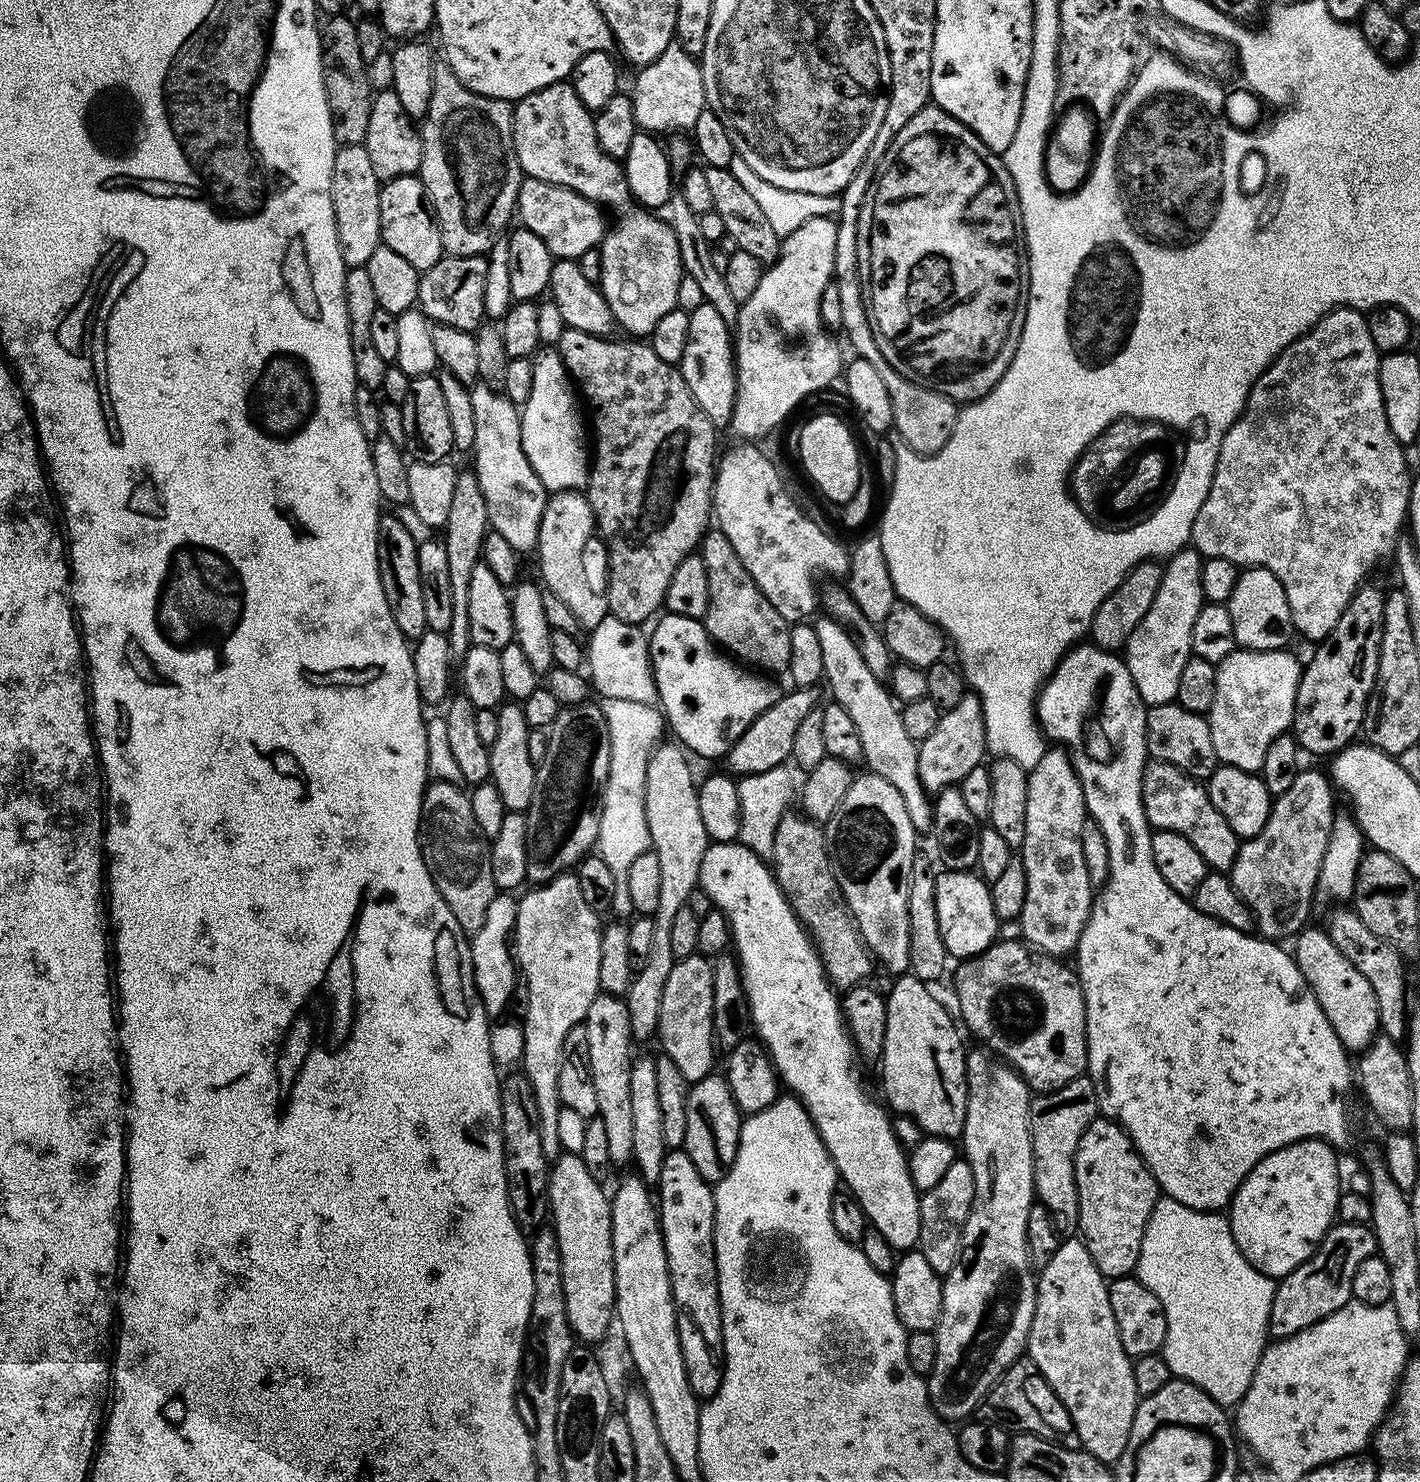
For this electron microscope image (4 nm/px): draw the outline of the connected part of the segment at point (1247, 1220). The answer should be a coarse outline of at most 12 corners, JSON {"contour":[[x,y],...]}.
{"contour":[[1337,1149],[1266,1154],[1227,1217],[1250,1266],[1283,1278],[1337,1219]]}

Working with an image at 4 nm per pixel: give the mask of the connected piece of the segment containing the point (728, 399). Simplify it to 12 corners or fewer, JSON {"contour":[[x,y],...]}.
{"contour":[[714,306],[688,313],[678,365],[718,430],[731,425],[736,361]]}

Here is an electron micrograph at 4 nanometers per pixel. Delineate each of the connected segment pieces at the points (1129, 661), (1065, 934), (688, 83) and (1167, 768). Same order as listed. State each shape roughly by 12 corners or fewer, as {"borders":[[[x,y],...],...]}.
{"borders":[[[1191,546],[1167,557],[1122,659],[1145,705],[1176,699],[1206,603]],[[1072,757],[1030,769],[1020,936],[1075,953],[1094,885]],[[673,42],[639,69],[637,129],[680,134],[708,99],[700,60]],[[1149,759],[1142,798],[1149,825],[1191,840],[1227,873],[1242,843],[1208,789]]]}

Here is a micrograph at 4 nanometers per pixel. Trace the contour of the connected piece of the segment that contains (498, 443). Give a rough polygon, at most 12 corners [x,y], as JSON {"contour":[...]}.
{"contour":[[471,385],[474,471],[491,531],[531,553],[549,493],[521,409]]}

